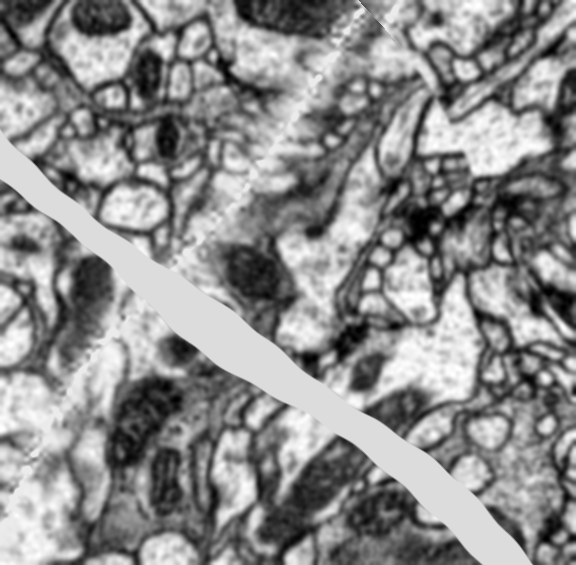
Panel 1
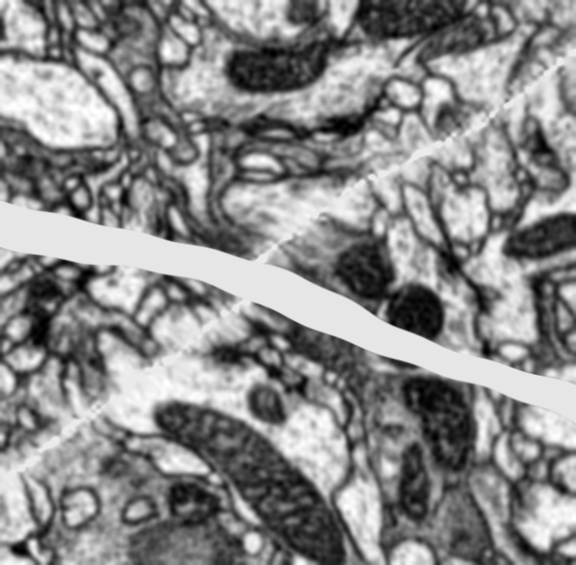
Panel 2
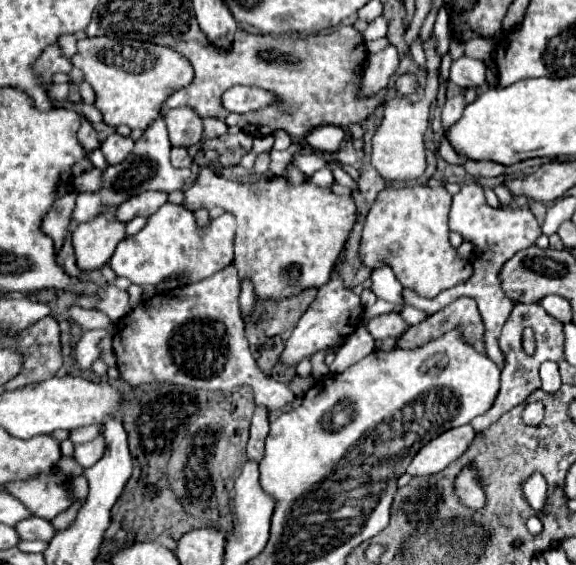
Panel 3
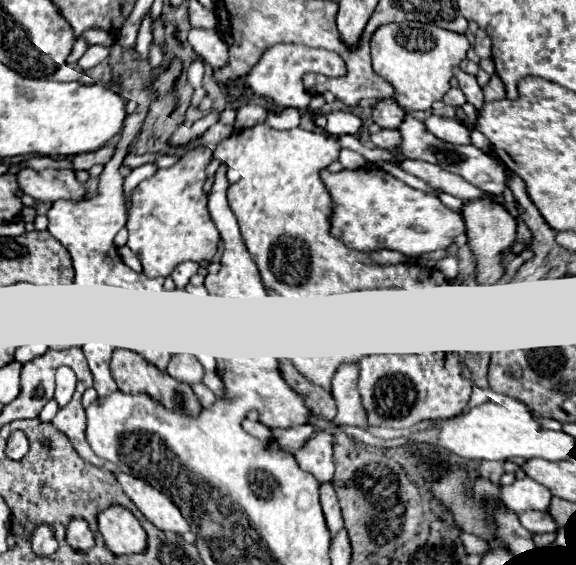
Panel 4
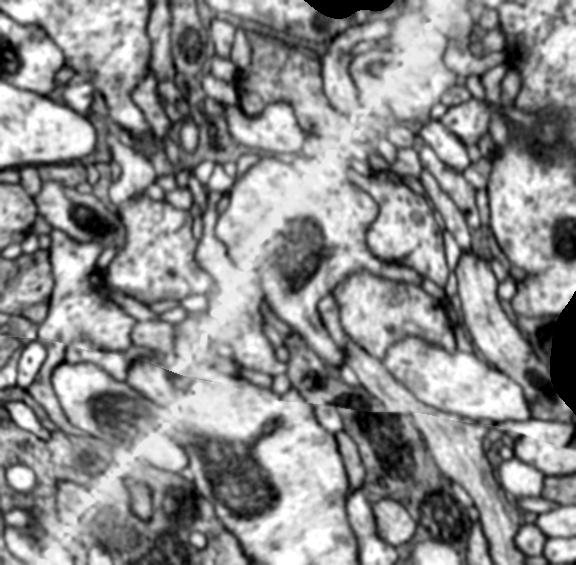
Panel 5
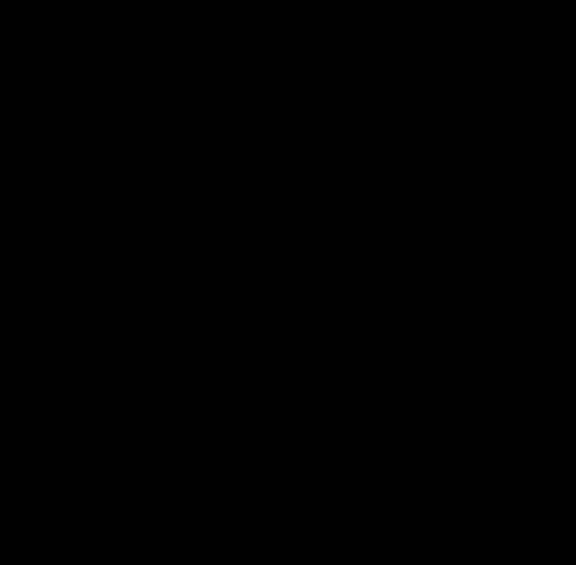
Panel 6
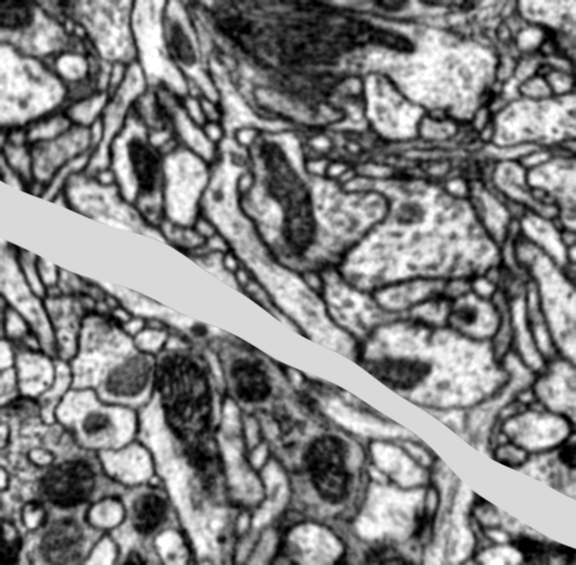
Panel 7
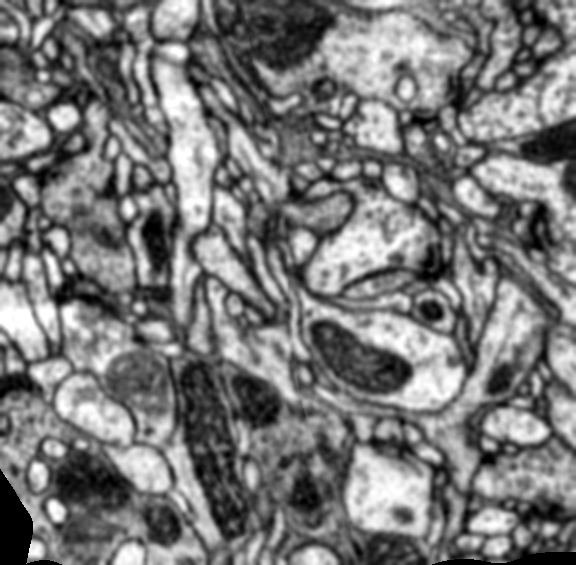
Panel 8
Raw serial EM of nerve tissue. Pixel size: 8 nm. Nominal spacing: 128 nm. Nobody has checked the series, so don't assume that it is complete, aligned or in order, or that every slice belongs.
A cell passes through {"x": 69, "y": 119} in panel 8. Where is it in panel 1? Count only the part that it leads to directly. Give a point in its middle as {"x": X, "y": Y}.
{"x": 466, "y": 70}

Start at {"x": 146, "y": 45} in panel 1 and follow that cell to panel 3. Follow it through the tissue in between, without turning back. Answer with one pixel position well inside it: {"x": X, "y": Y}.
{"x": 147, "y": 169}

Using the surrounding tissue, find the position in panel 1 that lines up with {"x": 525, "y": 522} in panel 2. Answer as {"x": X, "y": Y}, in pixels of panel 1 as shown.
{"x": 48, "y": 523}

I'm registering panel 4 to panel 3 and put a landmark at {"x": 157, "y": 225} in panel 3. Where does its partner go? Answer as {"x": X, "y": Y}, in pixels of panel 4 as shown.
{"x": 406, "y": 186}

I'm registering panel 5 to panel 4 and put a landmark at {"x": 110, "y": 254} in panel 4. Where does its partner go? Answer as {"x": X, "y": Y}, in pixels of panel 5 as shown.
{"x": 92, "y": 279}

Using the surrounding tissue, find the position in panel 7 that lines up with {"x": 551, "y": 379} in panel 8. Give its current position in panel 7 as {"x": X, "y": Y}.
{"x": 567, "y": 384}

